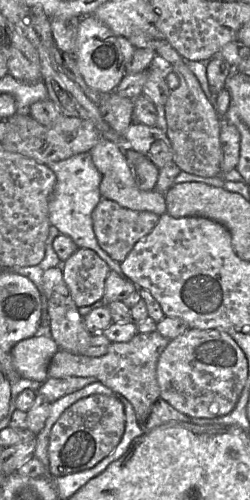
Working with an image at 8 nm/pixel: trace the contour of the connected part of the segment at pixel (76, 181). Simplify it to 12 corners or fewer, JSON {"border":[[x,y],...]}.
{"border":[[90,151],[48,163],[56,186],[50,224],[93,250],[129,280],[99,246],[92,212],[102,177]]}

